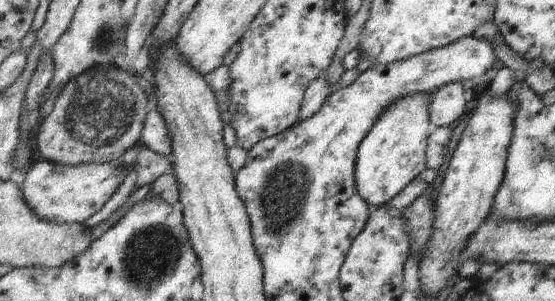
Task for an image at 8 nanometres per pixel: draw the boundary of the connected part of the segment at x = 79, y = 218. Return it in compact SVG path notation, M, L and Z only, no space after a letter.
M45 160L27 171L22 187L23 197L29 207L45 221L56 224L84 224L108 203L108 199L118 191L125 175L133 168L114 166L110 162L62 166Z

